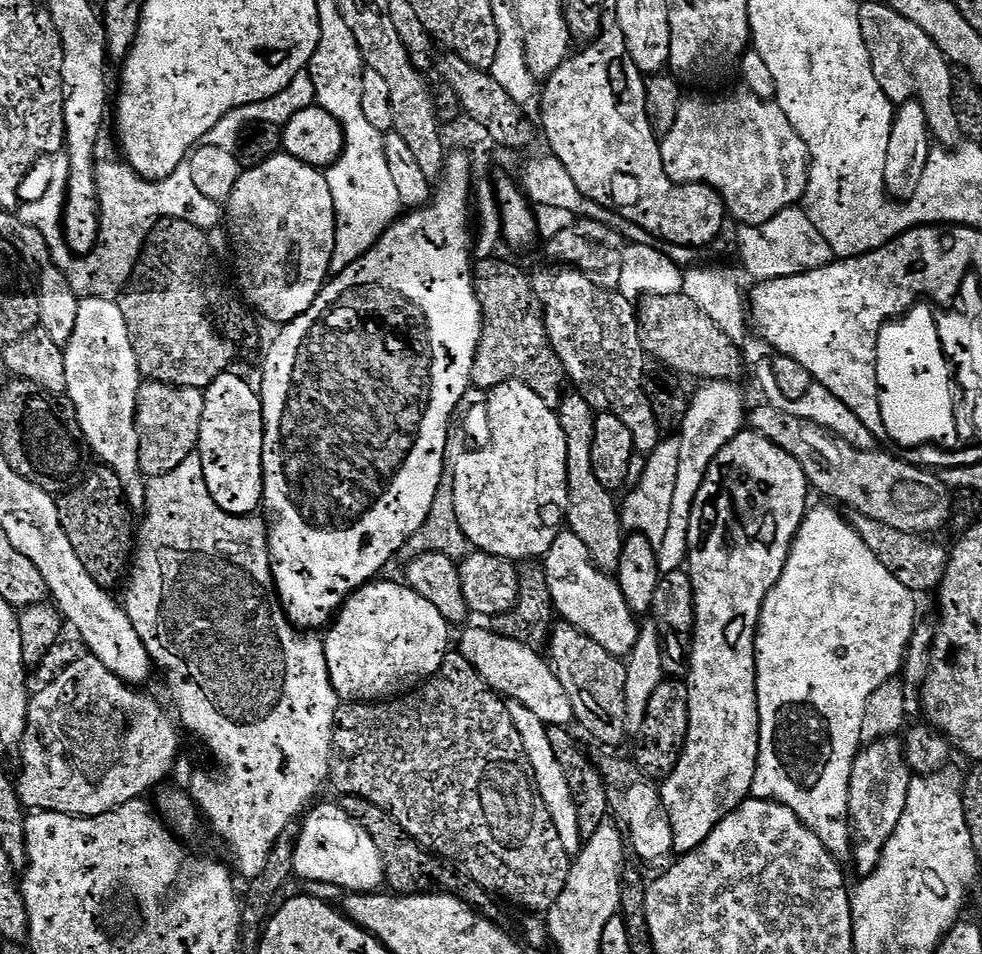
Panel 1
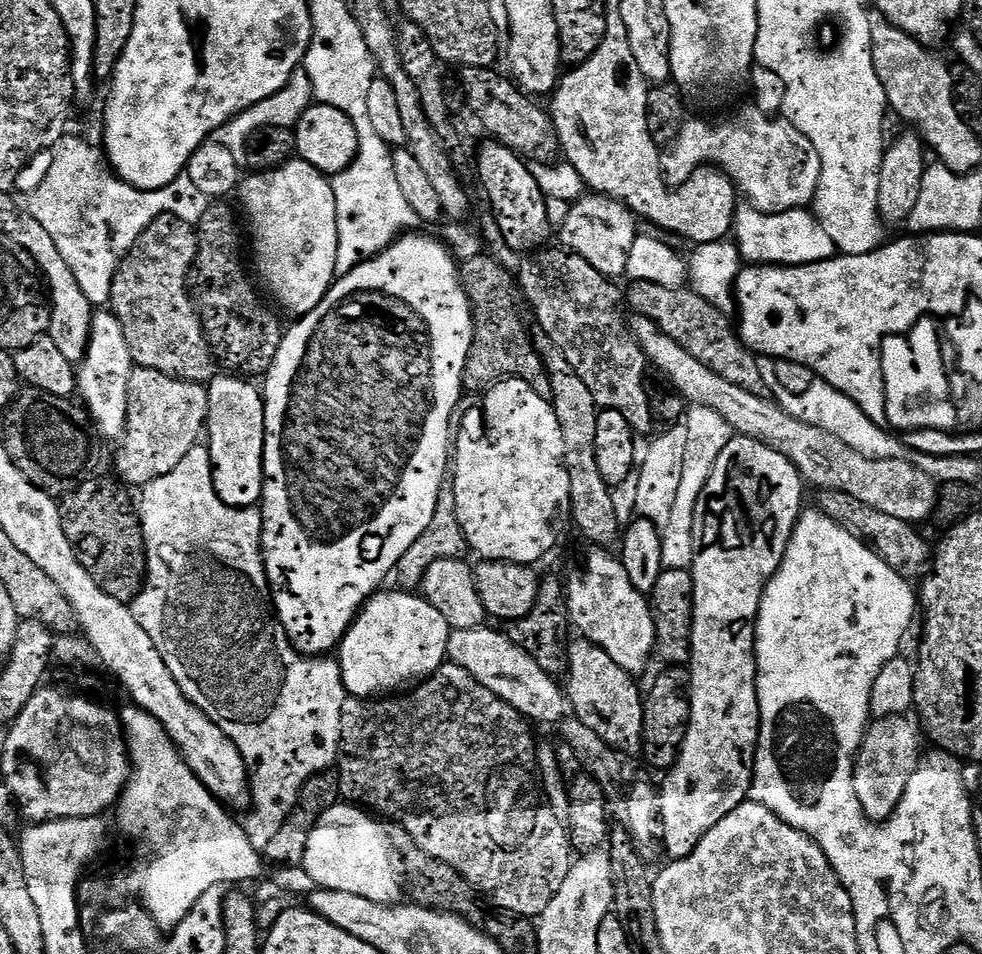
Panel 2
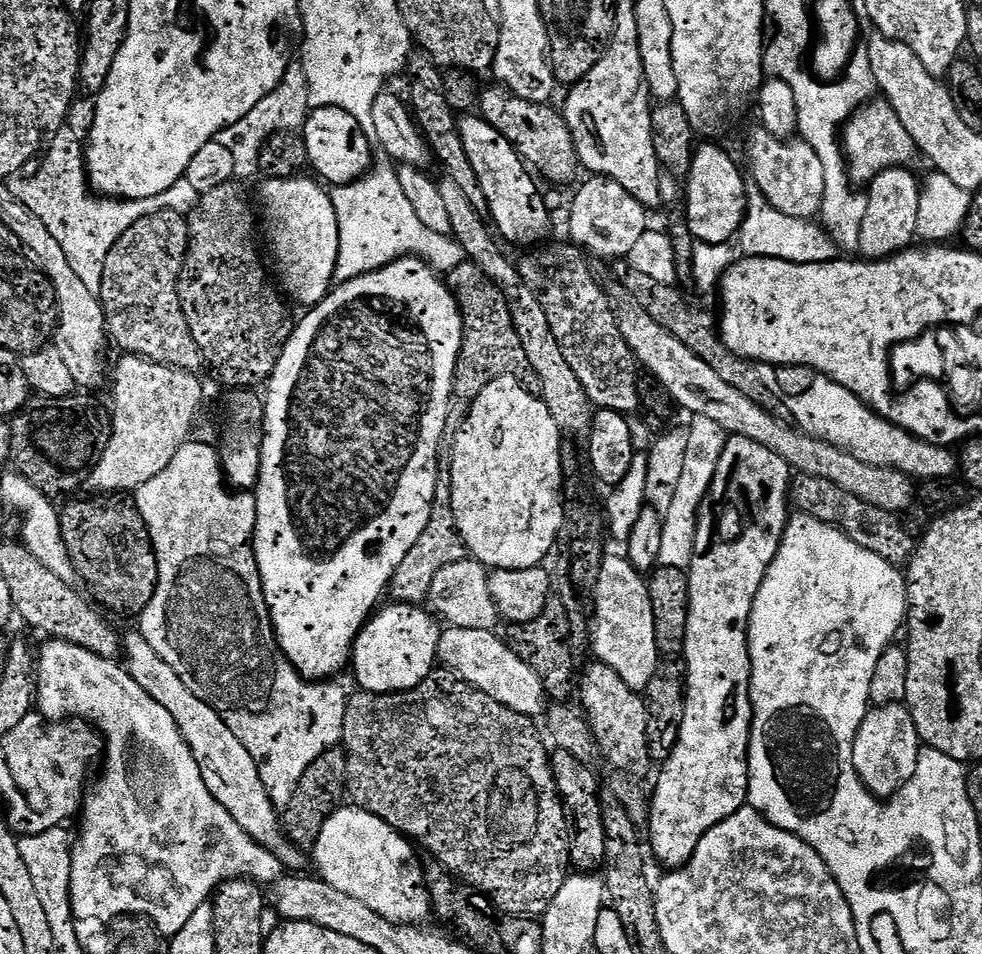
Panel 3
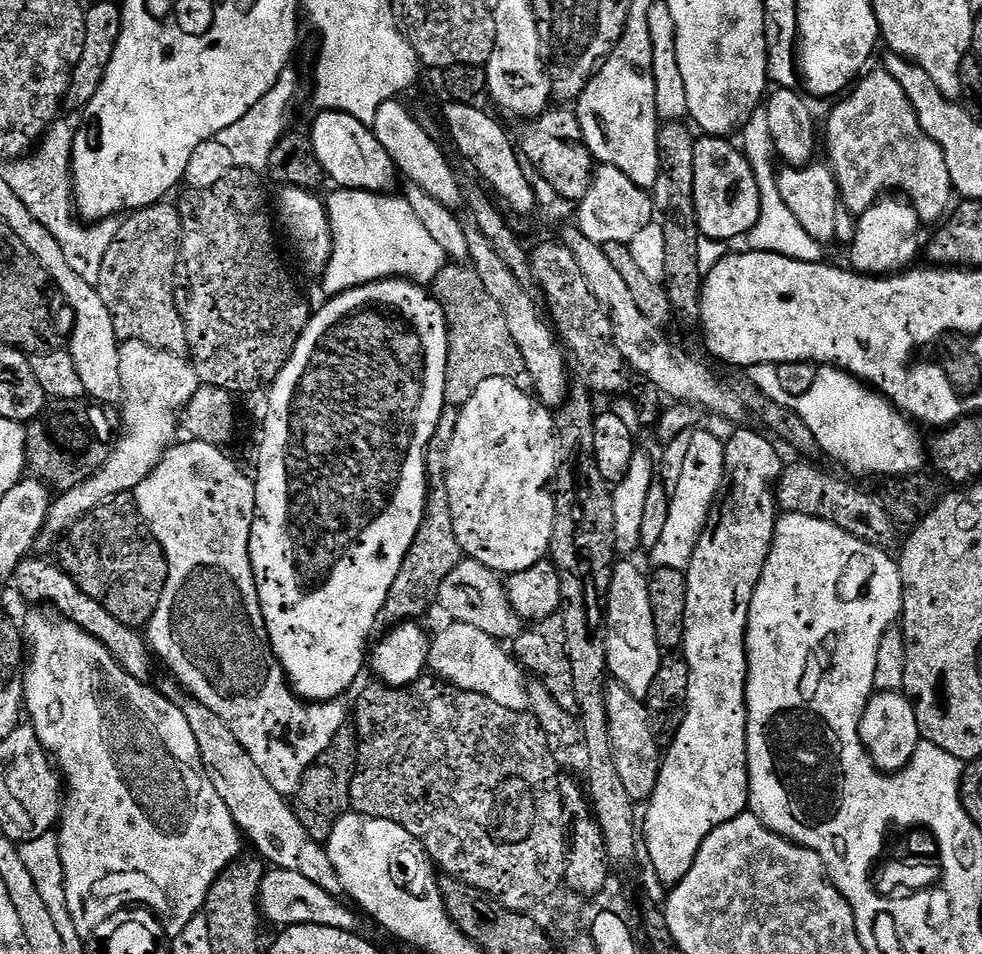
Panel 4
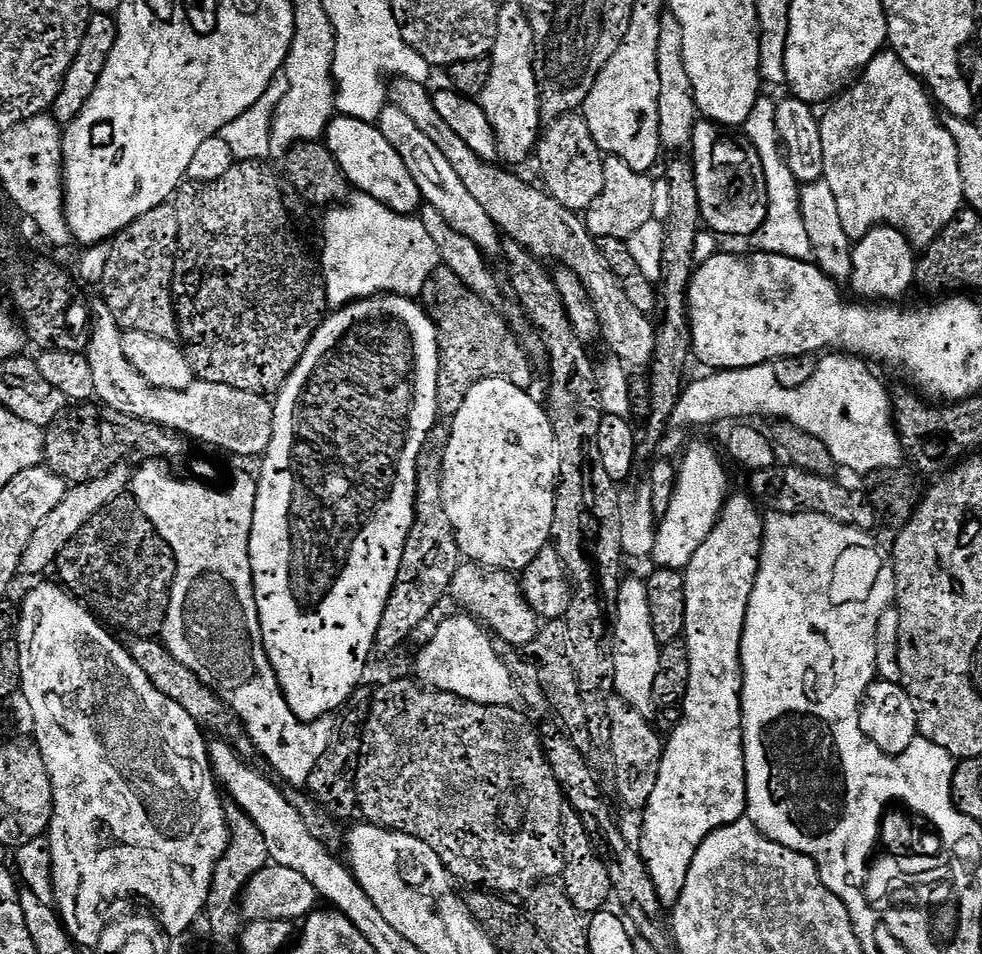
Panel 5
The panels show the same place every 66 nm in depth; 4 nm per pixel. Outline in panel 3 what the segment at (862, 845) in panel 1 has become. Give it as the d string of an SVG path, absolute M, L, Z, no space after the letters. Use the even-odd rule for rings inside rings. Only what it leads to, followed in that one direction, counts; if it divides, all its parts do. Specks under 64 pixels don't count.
M903 703L872 706L854 738L854 770L873 796L889 798L913 777L921 749L914 718Z

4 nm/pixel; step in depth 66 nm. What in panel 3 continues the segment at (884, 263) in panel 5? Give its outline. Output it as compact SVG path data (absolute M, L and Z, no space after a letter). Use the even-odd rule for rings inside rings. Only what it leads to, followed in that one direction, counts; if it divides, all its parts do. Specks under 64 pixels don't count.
M908 166L887 168L870 181L866 192L866 218L862 220L862 238L858 249L863 259L885 260L888 256L897 256L898 253L913 247L917 239L922 184L920 180L916 181L912 170Z

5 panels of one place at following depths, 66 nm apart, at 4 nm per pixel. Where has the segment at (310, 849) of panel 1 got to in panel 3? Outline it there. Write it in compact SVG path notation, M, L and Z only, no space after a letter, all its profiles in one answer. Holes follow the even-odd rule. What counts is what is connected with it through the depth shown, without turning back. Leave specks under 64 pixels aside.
M341 806L322 826L322 834L318 834L314 868L316 864L319 879L334 886L334 890L358 898L358 902L370 906L374 914L382 914L391 924L420 926L434 911L426 883L426 868L420 865L415 851L413 841L382 818L364 808Z

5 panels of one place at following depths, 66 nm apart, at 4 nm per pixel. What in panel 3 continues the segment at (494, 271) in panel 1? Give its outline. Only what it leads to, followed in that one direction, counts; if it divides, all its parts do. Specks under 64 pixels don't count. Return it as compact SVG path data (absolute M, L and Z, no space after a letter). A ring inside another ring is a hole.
M465 262L453 272L447 273L446 283L460 303L460 313L464 315L464 337L452 387L455 398L466 398L470 402L476 400L478 394L490 386L490 382L503 376L518 377L528 391L539 394L542 382L538 382L538 374L534 374L526 358L526 350L522 350L518 330L514 330L510 306L502 290L498 290L498 286L490 282L486 274L482 274L482 270L471 262Z

